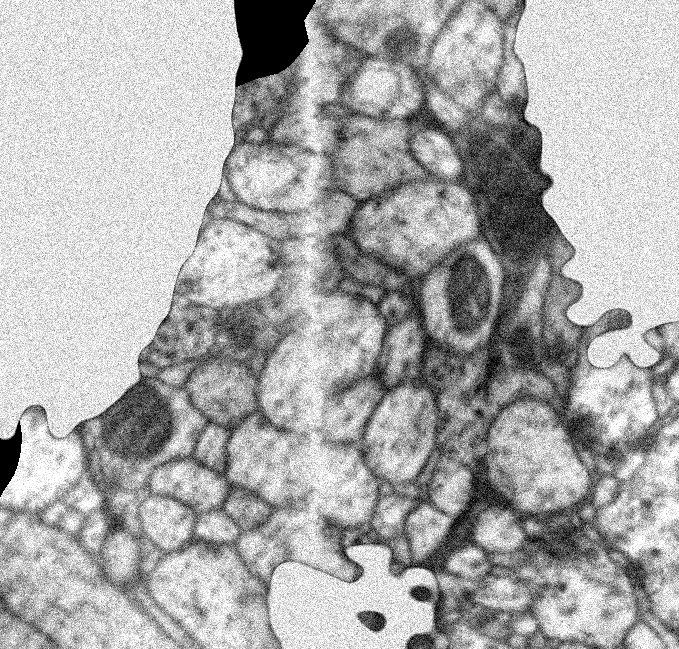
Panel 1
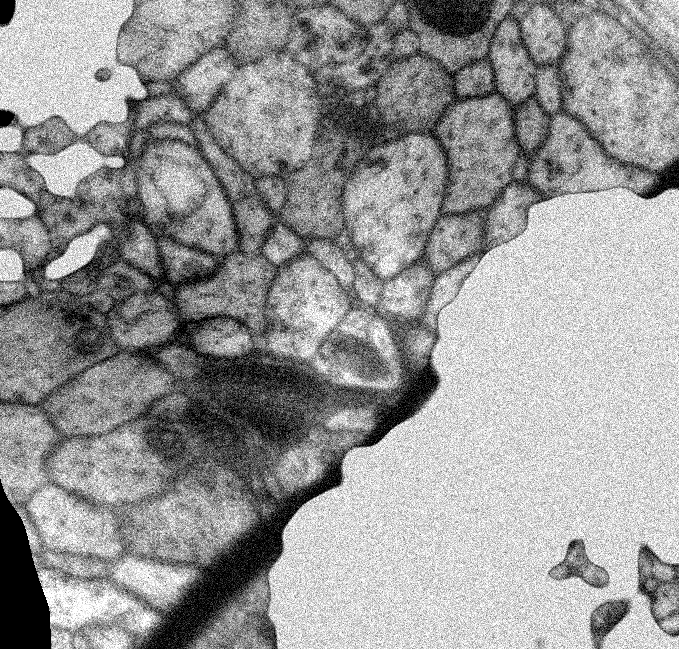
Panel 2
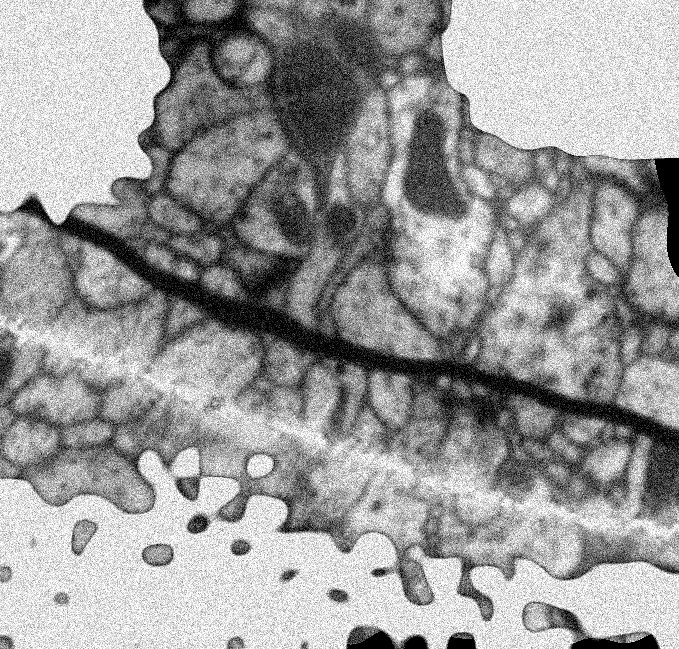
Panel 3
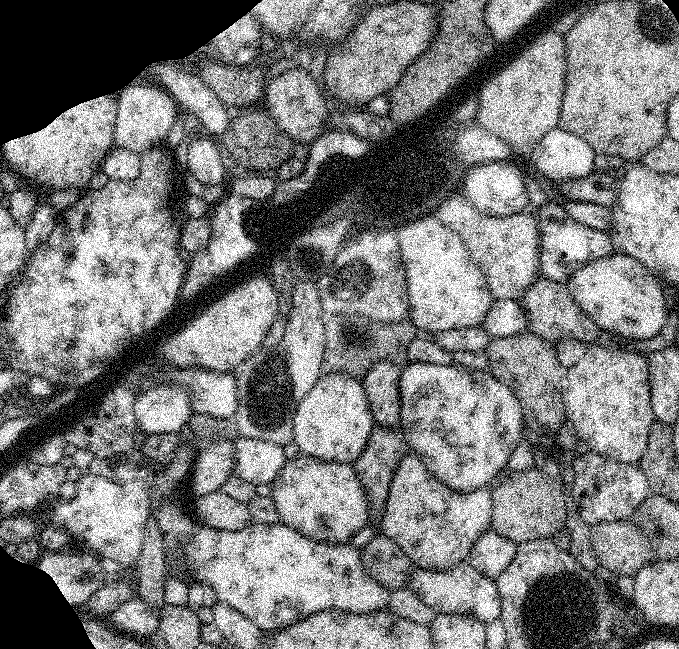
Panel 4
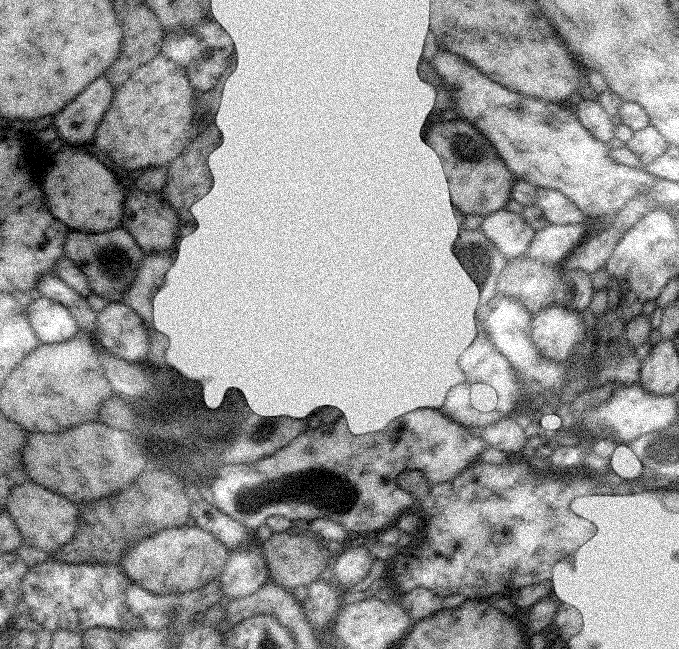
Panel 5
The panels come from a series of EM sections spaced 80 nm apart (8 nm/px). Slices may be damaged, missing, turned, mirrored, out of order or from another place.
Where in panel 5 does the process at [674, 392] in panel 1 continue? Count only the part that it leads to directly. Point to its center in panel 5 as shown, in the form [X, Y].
[352, 565]

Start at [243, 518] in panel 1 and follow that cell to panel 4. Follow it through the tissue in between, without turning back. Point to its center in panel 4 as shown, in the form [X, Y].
[385, 562]

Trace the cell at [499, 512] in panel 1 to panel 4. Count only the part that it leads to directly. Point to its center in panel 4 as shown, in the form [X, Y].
[165, 407]

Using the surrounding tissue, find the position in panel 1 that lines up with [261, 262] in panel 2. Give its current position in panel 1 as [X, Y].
[356, 195]

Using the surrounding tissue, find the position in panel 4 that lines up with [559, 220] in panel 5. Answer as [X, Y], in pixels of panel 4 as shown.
[211, 499]

